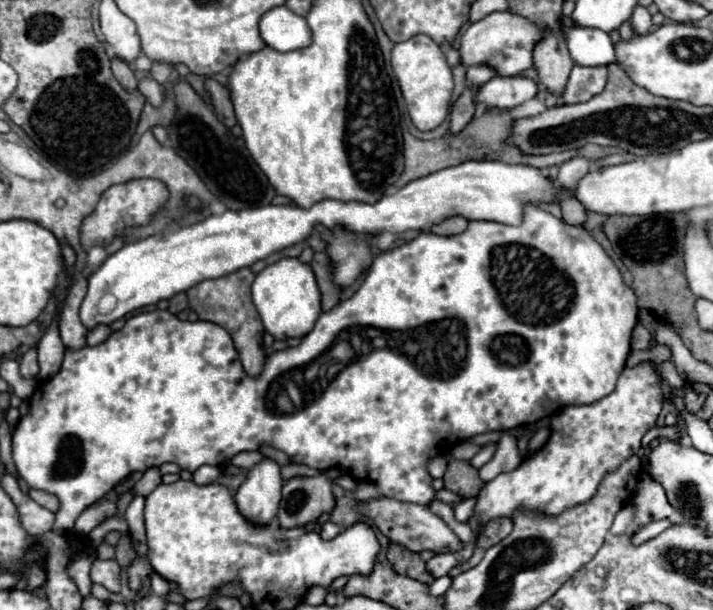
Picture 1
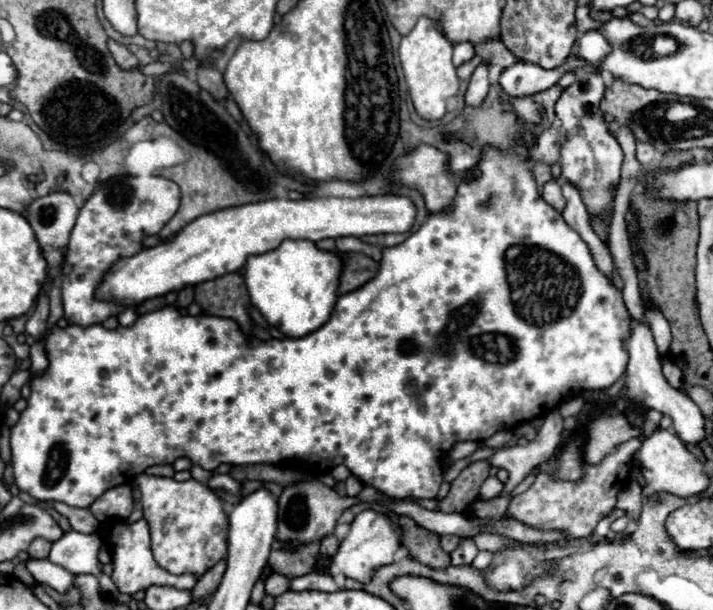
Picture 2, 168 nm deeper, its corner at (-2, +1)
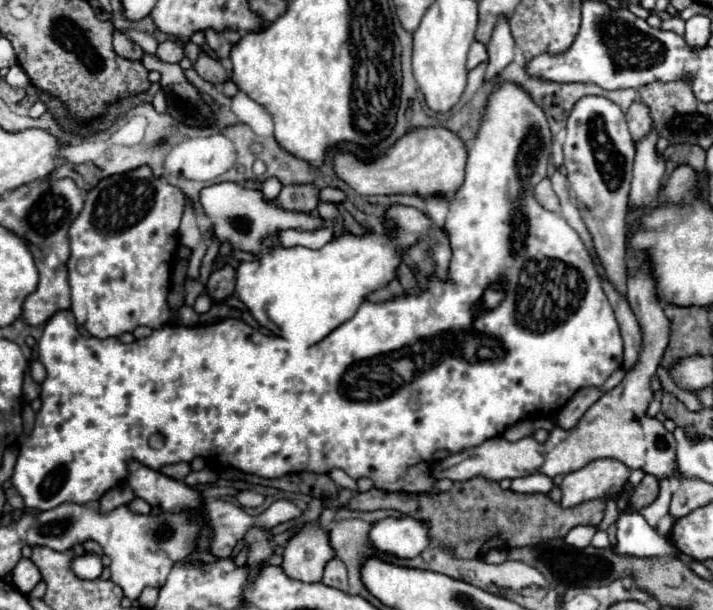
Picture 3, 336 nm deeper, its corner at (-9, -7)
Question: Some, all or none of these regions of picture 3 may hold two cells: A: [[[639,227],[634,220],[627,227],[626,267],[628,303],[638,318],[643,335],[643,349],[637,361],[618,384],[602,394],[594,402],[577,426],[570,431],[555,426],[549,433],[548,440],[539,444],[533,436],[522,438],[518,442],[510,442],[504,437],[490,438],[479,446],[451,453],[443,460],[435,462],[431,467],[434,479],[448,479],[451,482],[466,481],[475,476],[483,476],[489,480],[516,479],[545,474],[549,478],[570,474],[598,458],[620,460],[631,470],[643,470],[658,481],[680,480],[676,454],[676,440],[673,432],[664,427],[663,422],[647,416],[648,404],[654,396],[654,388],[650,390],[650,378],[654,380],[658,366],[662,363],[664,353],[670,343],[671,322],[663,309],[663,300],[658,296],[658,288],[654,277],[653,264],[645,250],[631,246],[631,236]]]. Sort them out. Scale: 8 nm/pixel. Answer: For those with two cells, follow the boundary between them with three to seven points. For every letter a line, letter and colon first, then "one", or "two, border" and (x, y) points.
A: one

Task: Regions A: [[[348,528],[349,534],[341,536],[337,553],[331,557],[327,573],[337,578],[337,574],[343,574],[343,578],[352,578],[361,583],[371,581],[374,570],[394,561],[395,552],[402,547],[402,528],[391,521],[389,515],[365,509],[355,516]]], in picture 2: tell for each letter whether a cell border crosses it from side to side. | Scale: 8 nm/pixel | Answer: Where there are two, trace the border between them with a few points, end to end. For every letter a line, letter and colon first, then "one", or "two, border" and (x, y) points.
A: one

